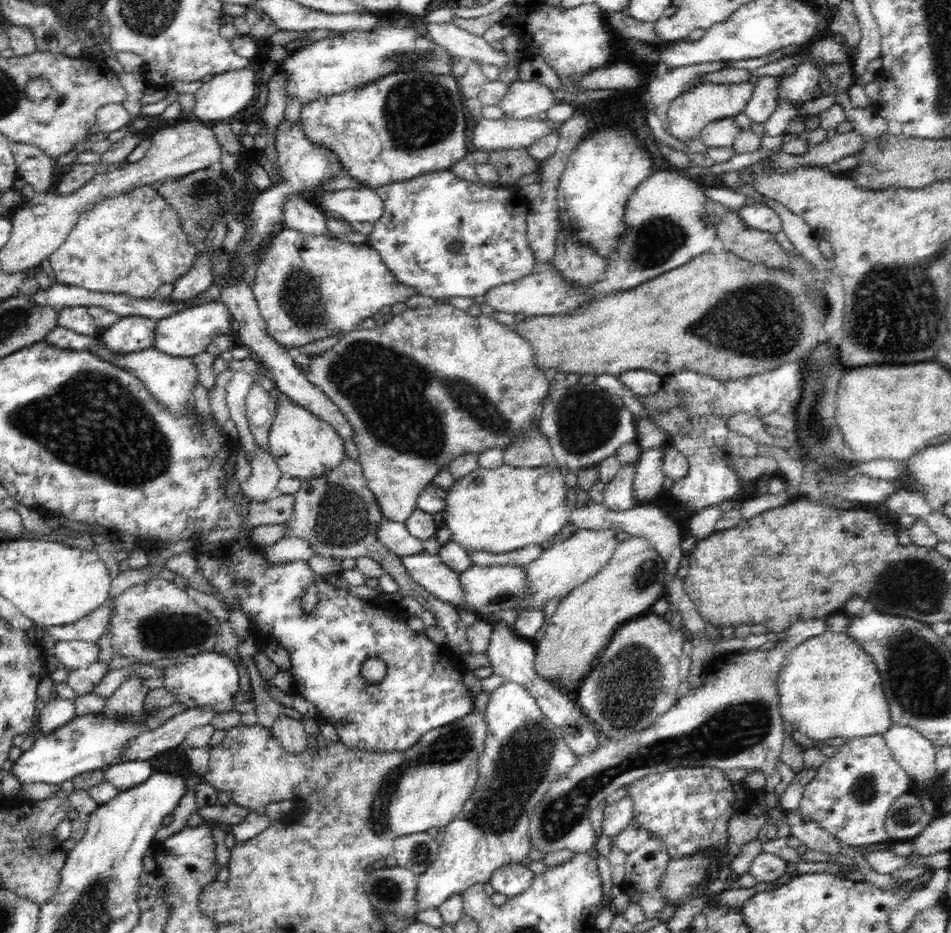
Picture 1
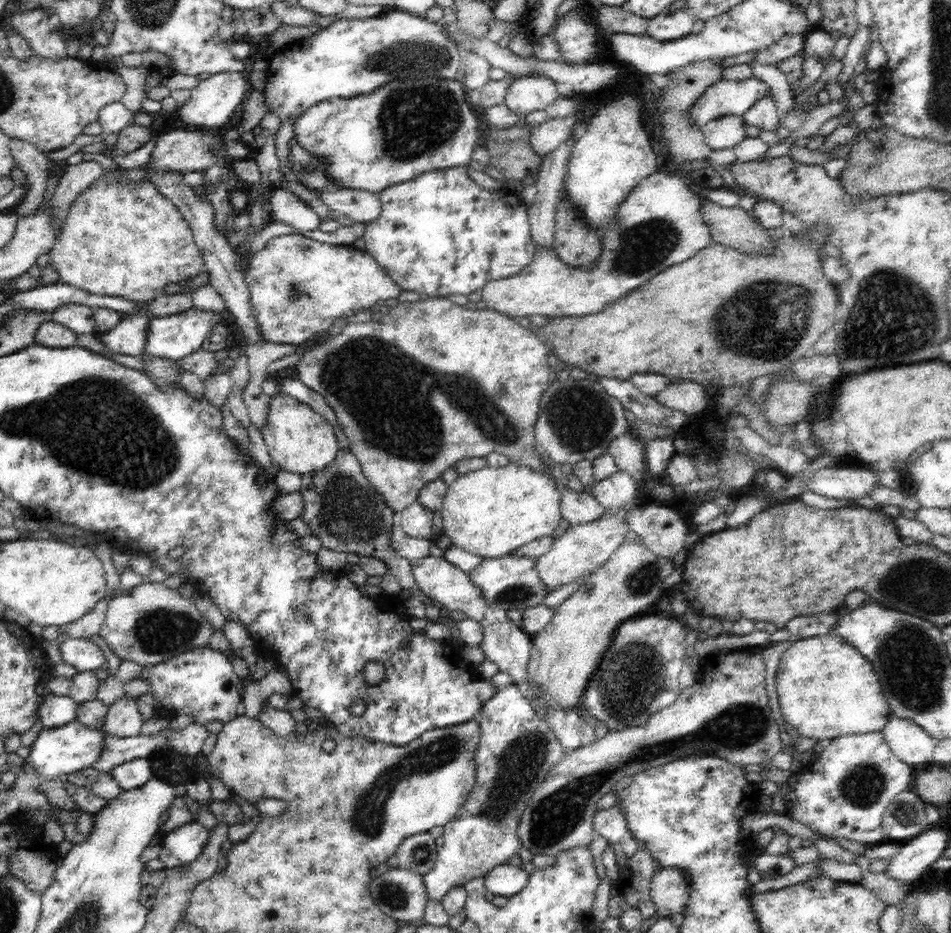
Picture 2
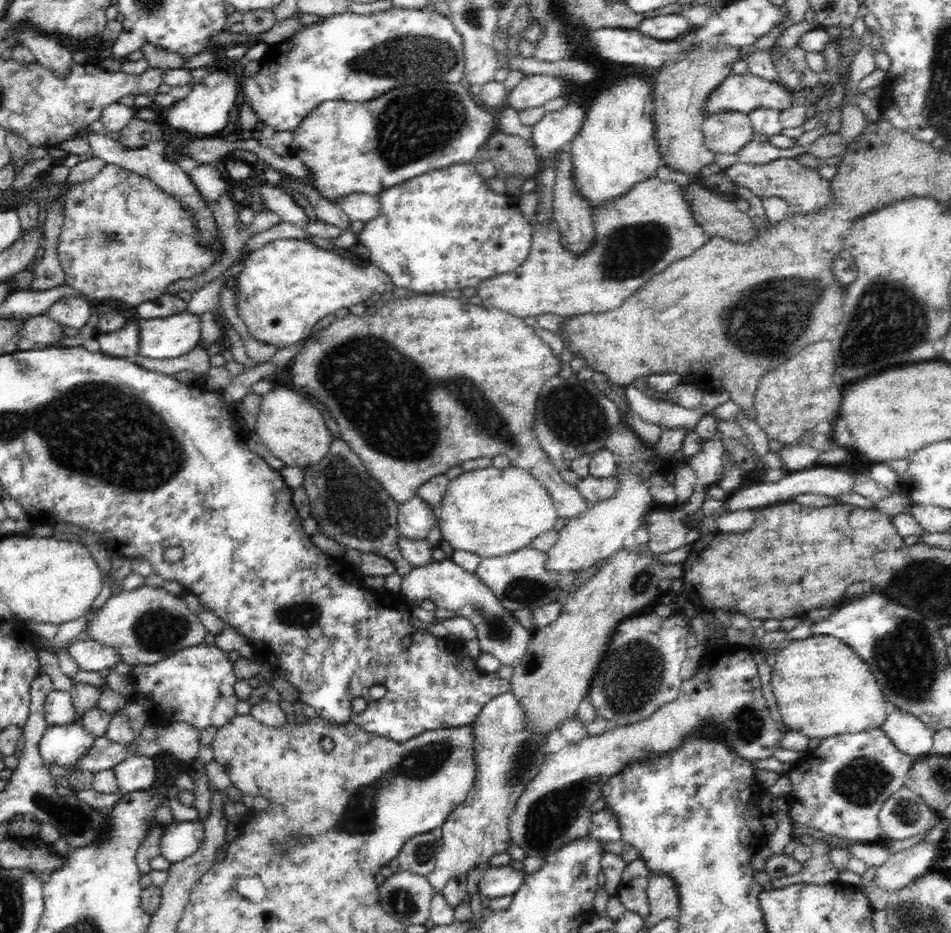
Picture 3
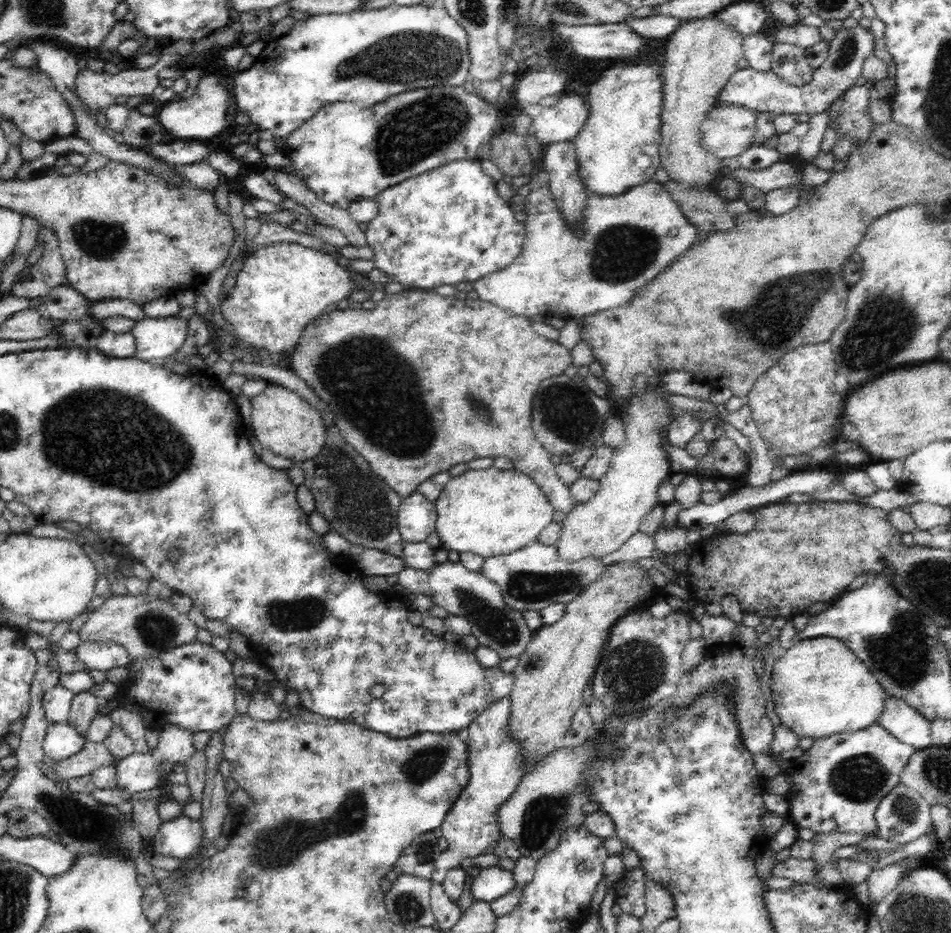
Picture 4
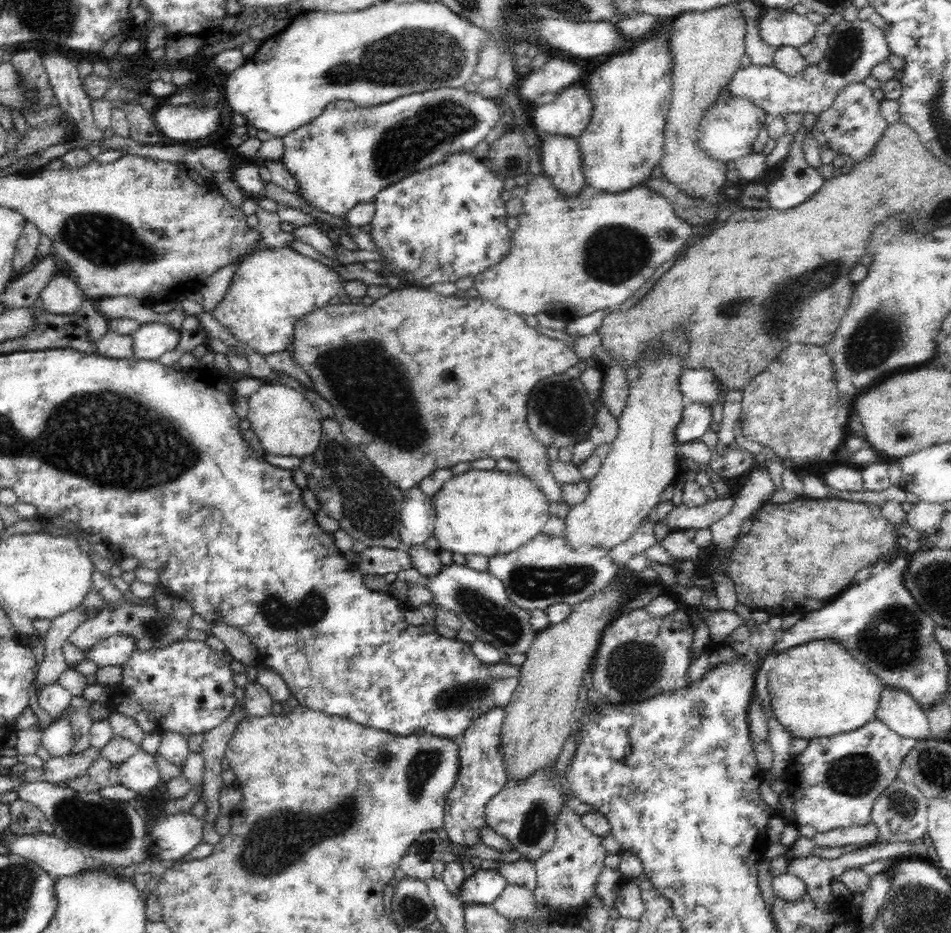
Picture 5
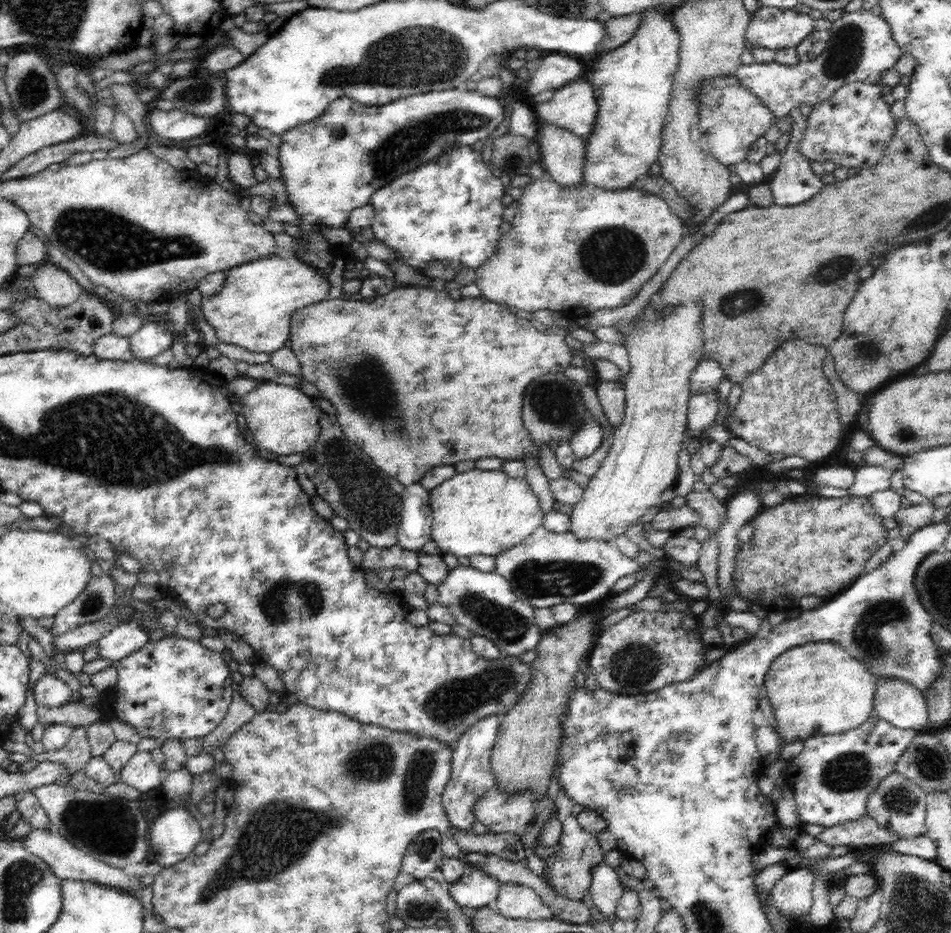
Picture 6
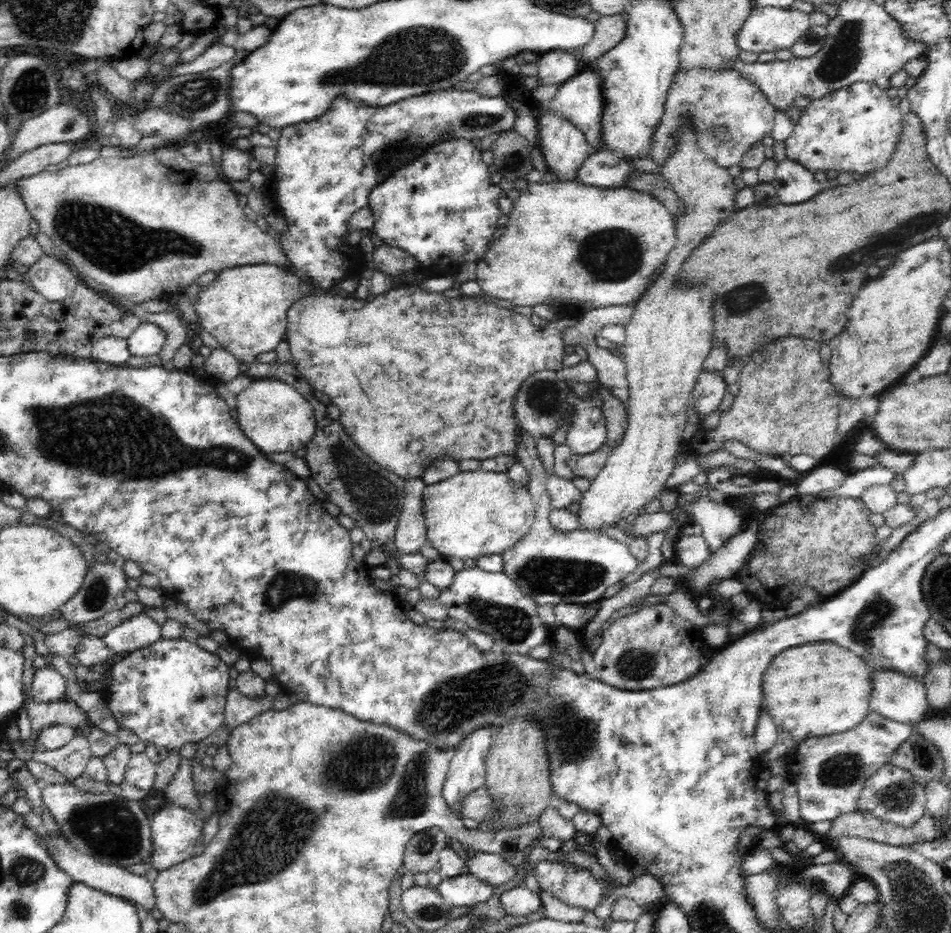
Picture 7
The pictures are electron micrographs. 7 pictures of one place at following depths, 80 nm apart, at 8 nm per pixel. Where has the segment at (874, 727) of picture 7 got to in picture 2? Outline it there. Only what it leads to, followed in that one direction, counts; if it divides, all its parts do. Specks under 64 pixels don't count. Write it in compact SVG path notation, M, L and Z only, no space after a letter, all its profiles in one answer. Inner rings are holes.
M883 731L834 738L825 744L825 750L816 756L818 760L814 764L798 765L794 769L801 776L793 787L797 797L796 805L789 808L788 814L797 822L829 837L846 838L867 846L887 842L882 826L884 812L894 798L897 798L896 794L911 788L914 772L900 758L894 757L884 739Z

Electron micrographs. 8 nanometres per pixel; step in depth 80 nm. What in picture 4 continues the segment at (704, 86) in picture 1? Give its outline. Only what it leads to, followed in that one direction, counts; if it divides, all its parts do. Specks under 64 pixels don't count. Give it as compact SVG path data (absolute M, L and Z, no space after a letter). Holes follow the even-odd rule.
M861 25L836 30L836 36L829 43L828 57L824 65L812 70L812 80L806 84L788 84L778 78L775 72L758 72L753 68L738 69L730 80L722 87L715 98L714 106L730 104L741 106L746 110L756 112L771 112L781 114L816 114L830 107L830 105L850 86L861 80L864 61L874 56L874 37L870 28L864 29Z

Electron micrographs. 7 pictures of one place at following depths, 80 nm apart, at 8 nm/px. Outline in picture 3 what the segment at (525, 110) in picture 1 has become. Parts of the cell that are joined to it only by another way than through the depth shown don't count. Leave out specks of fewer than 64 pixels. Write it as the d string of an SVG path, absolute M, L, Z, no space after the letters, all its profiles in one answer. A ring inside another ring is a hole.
M530 74L507 94L506 104L514 110L538 108L562 94L562 80L545 74Z

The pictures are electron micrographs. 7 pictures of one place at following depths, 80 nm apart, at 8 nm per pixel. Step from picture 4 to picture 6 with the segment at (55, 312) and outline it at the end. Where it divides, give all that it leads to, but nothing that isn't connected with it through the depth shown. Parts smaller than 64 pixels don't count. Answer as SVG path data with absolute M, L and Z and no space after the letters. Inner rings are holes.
M48 258L32 276L36 287L36 297L40 298L52 308L68 307L85 291L78 282Z

